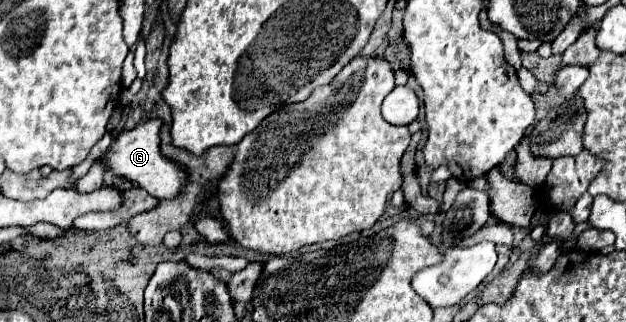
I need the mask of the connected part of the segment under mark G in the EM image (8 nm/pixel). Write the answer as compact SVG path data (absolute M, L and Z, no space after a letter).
M146 119L138 127L134 127L130 131L122 131L114 139L110 149L100 157L100 161L116 177L136 183L138 187L146 189L156 199L174 199L186 183L186 171L182 171L180 165L176 165L174 161L168 161L160 153L160 137L158 137L160 127L162 127L160 119Z

